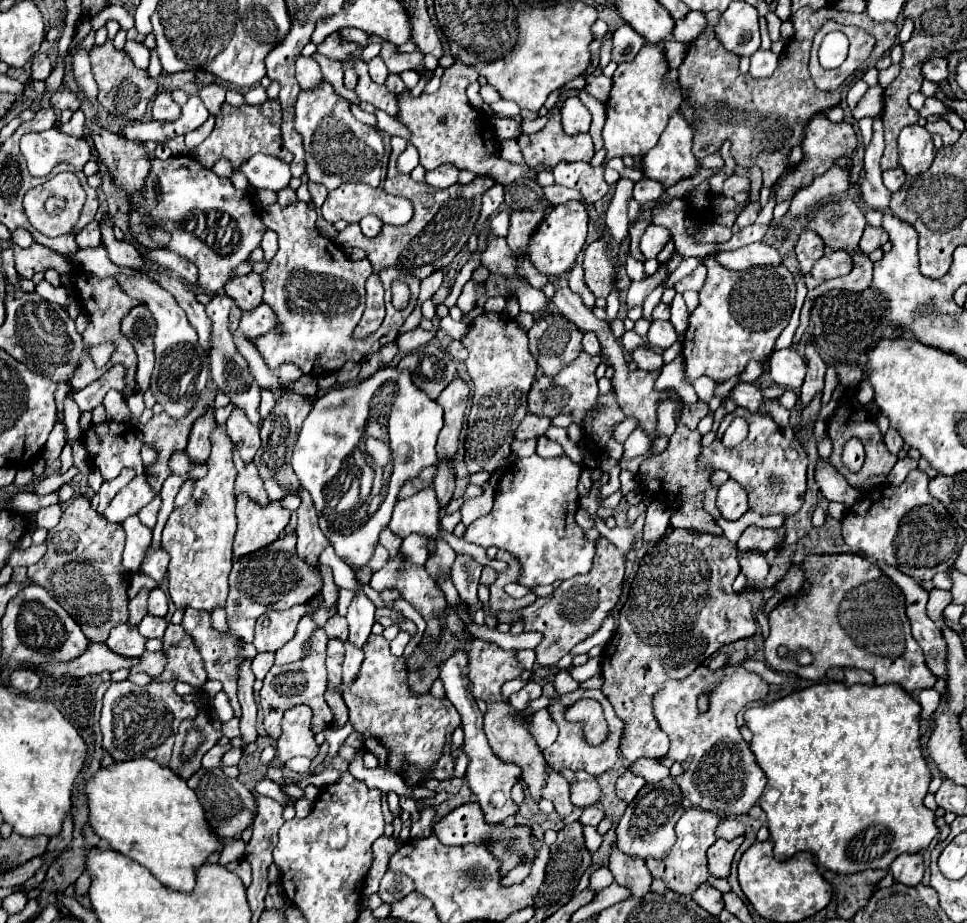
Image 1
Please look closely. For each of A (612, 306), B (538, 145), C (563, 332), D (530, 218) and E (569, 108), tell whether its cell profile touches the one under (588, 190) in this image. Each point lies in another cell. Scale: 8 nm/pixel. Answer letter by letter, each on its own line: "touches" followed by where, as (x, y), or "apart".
A: apart
B: touches (572, 162)
C: apart
D: apart
E: apart

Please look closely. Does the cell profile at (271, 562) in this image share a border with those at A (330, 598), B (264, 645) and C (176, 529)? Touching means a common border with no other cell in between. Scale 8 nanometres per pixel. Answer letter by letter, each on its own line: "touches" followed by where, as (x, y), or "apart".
A: touches (321, 579)
B: touches (270, 610)
C: touches (227, 583)

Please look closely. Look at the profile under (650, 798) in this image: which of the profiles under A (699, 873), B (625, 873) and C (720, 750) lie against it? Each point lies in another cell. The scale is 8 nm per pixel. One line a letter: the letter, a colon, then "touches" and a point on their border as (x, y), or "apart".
A: touches (673, 843)
B: touches (628, 856)
C: touches (679, 788)

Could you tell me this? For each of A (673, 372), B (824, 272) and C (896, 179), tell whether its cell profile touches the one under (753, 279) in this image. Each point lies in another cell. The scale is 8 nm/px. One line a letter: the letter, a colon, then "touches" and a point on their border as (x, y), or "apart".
A: touches (684, 369)
B: apart
C: apart

